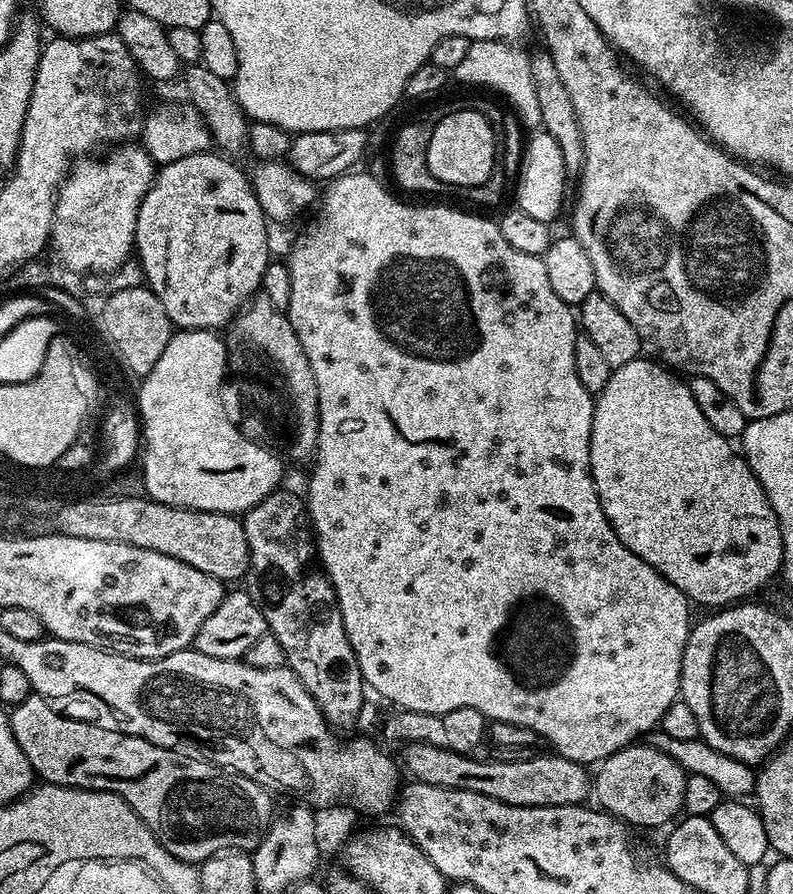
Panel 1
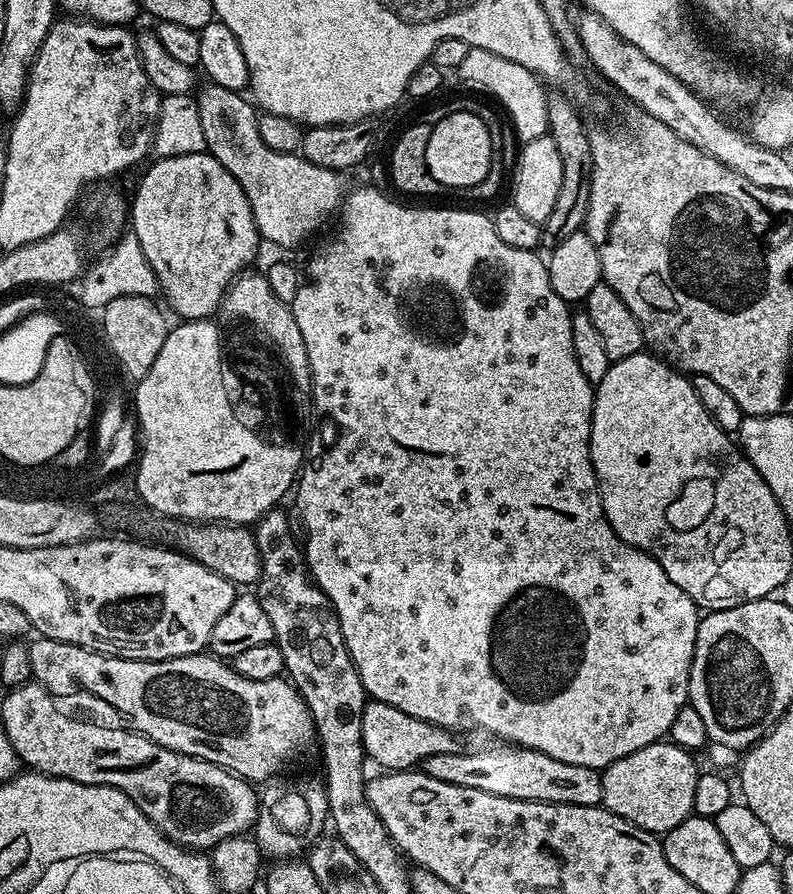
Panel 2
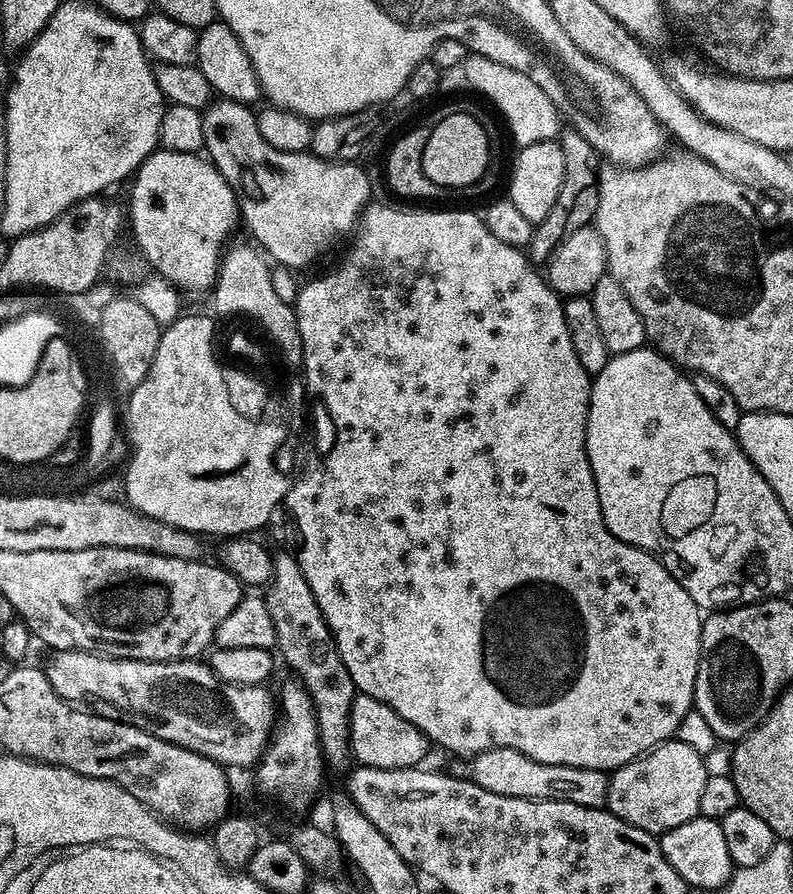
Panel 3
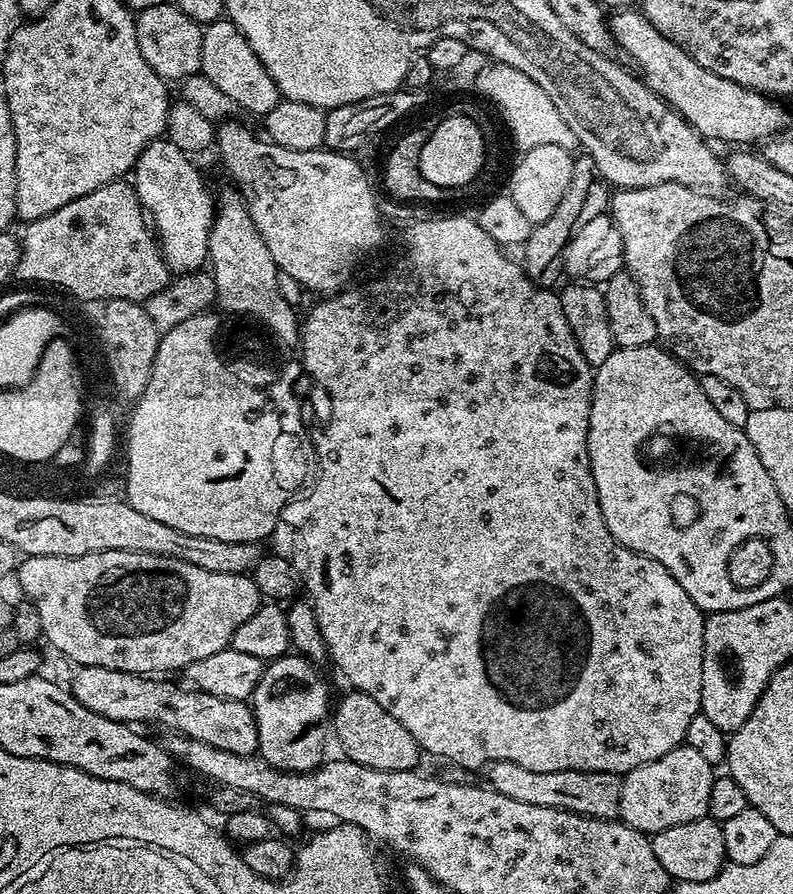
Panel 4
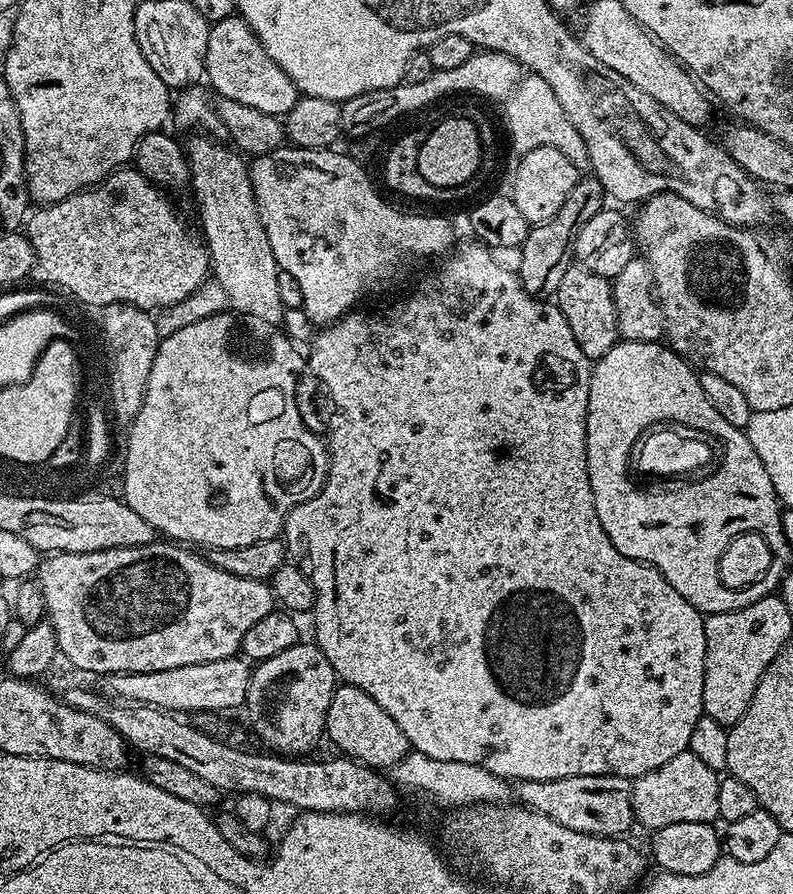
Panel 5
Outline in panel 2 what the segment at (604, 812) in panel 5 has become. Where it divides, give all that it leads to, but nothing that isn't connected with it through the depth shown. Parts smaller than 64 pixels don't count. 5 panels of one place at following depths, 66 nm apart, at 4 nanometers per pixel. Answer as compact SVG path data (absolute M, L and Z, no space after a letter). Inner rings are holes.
M500 746L485 752L434 754L423 761L422 771L438 782L450 782L453 786L470 786L470 790L486 790L486 794L498 794L502 798L594 806L602 801L602 775L590 766L574 766L570 762L558 762L550 754L542 754L533 748Z

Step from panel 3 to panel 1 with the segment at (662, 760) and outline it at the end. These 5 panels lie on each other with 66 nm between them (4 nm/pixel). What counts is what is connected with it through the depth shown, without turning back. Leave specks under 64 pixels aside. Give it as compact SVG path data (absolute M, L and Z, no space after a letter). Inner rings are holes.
M637 742L629 744L627 748L618 750L600 761L594 772L594 800L596 796L595 803L603 811L629 826L637 824L640 828L660 828L663 824L671 825L681 815L688 778L688 772L674 758L652 747L651 743Z

